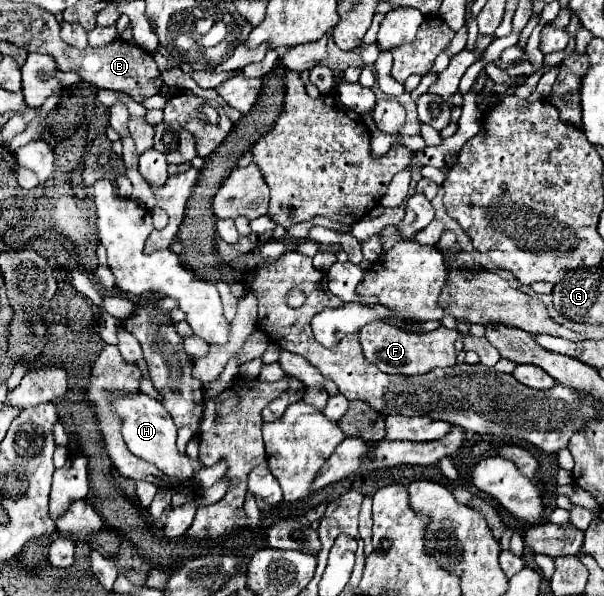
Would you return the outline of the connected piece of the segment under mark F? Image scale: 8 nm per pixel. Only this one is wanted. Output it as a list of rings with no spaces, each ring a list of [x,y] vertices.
[[[369,323],[369,327],[363,327],[359,331],[359,341],[363,347],[363,355],[379,367],[383,373],[399,373],[399,375],[421,375],[435,367],[451,367],[457,361],[455,355],[455,341],[461,337],[459,331],[439,327],[435,331],[417,335],[407,333],[399,327],[387,325],[387,323]]]

